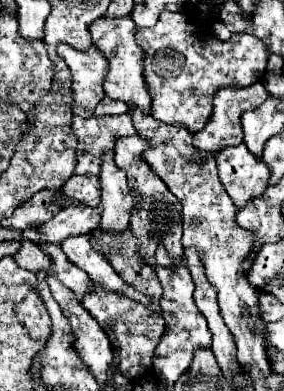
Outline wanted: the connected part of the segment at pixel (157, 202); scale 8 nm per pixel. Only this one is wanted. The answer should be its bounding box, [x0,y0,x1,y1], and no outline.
[114,137,182,267]

